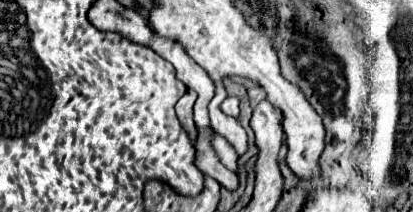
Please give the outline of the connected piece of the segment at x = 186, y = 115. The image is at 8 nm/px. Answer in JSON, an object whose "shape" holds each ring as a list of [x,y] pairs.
{"shape":[[[187,91],[175,105],[175,111],[177,111],[177,119],[181,123],[181,127],[187,131],[191,143],[197,141],[197,127],[195,127],[195,121],[193,121],[193,103],[195,103],[197,95],[193,91]]]}

